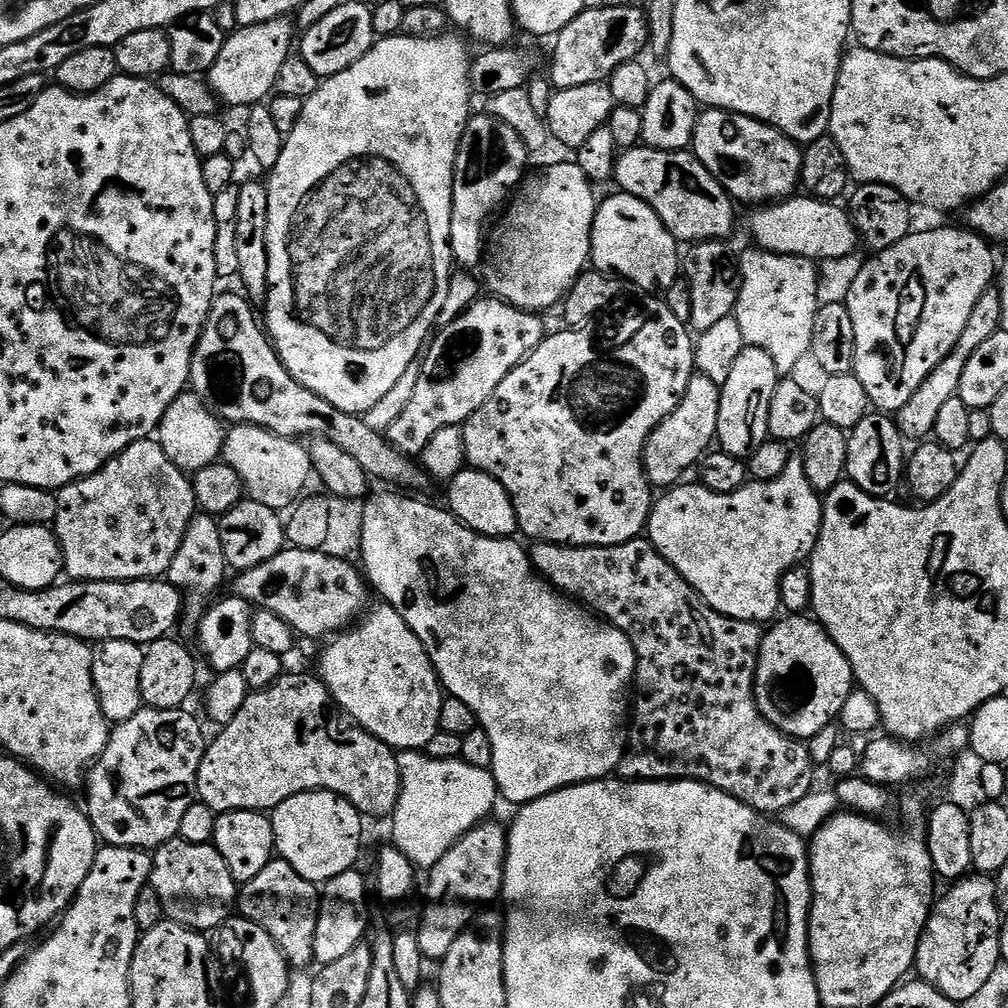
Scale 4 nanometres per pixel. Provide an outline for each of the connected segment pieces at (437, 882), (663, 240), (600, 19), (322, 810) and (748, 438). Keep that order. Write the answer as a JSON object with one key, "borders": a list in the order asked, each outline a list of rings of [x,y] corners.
{"borders":[[[[483,822],[469,830],[427,873],[428,901],[420,916],[420,928],[415,929],[425,961],[443,962],[450,954],[450,946],[454,946],[454,938],[462,934],[476,913],[501,899],[508,834],[505,825],[490,823]]],[[[617,191],[608,201],[601,203],[596,210],[594,226],[592,227],[592,255],[590,264],[595,271],[603,272],[621,281],[629,280],[640,288],[656,294],[659,290],[667,290],[671,284],[675,284],[682,272],[682,252],[679,252],[678,242],[666,230],[662,218],[654,214],[654,210],[646,202],[634,198],[628,192]]],[[[643,7],[590,8],[574,18],[554,37],[552,65],[547,75],[553,89],[570,90],[574,86],[603,84],[626,62],[637,59],[649,47],[648,17]]],[[[303,792],[273,808],[270,819],[279,859],[294,866],[311,884],[323,886],[330,878],[357,867],[365,821],[349,800],[333,792]]],[[[745,346],[735,359],[734,366],[720,390],[716,440],[723,451],[737,456],[739,460],[747,461],[754,454],[754,450],[758,450],[758,446],[762,446],[769,439],[770,398],[774,398],[777,383],[774,360],[769,354],[765,350]]]]}

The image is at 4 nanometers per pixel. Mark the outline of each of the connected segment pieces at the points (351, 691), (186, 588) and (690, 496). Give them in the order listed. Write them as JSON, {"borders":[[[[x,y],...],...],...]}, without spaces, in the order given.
{"borders":[[[[383,602],[377,604],[376,609],[373,607],[359,623],[339,633],[329,643],[333,644],[325,652],[323,649],[319,653],[318,676],[328,687],[336,706],[343,710],[348,719],[359,724],[388,748],[400,752],[418,752],[427,749],[430,738],[434,738],[434,734],[440,731],[442,702],[446,693],[440,676],[436,673],[436,667],[430,662],[430,654],[426,654],[426,646],[418,642],[418,634],[414,634],[414,630],[406,626],[398,610]]],[[[207,514],[193,516],[182,538],[182,546],[178,546],[178,554],[174,554],[174,562],[170,562],[166,573],[168,583],[173,584],[182,597],[182,628],[184,624],[185,630],[192,633],[199,629],[201,618],[217,595],[215,592],[223,586],[224,575],[229,572],[217,517]]],[[[793,458],[786,470],[778,474],[778,478],[745,482],[730,494],[712,492],[699,482],[688,483],[667,489],[661,495],[664,497],[661,500],[659,497],[653,503],[652,512],[648,515],[647,539],[715,612],[759,625],[763,625],[764,620],[771,621],[781,611],[782,578],[789,570],[801,567],[811,557],[824,517],[821,493],[815,492],[810,486],[803,459]]]]}

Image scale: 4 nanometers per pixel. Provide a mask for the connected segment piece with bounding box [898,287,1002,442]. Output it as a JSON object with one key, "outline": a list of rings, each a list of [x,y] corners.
{"outline":[[[990,287],[974,305],[974,310],[970,314],[970,322],[966,322],[965,328],[962,329],[962,338],[958,338],[954,350],[932,371],[930,378],[926,378],[926,382],[922,382],[922,386],[914,392],[914,398],[910,398],[910,402],[906,402],[906,406],[902,406],[902,410],[898,414],[901,437],[907,438],[909,441],[912,439],[916,440],[915,442],[924,442],[933,435],[934,422],[938,422],[938,413],[942,405],[950,402],[950,398],[954,398],[959,393],[962,370],[966,370],[966,362],[970,362],[974,350],[978,350],[978,346],[982,346],[982,342],[988,341],[995,332],[1001,331],[1001,328],[1002,298],[995,287]]]}

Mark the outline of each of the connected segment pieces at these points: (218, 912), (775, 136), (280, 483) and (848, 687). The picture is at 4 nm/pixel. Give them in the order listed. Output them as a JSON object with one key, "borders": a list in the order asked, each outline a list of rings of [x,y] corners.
{"borders":[[[[177,838],[155,849],[150,887],[158,890],[167,919],[201,934],[211,933],[211,928],[219,929],[238,904],[236,879],[213,843],[195,844]]],[[[720,108],[701,111],[696,118],[691,151],[733,201],[741,205],[767,206],[787,200],[802,184],[806,156],[800,153],[801,145],[777,128],[737,112],[724,112]]],[[[238,424],[227,429],[222,460],[235,470],[238,478],[242,478],[245,493],[251,499],[257,500],[262,506],[270,506],[277,510],[287,508],[288,510],[305,495],[304,487],[307,486],[308,479],[313,479],[314,476],[311,451],[305,445],[303,448],[300,444],[303,443],[299,439],[287,440],[253,424]]],[[[808,614],[783,618],[764,633],[756,663],[756,705],[782,734],[807,742],[839,717],[854,687],[852,667],[819,620]]]]}

